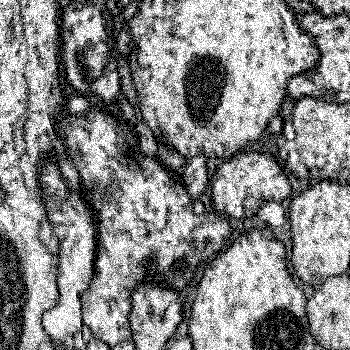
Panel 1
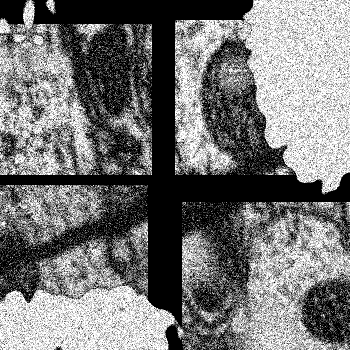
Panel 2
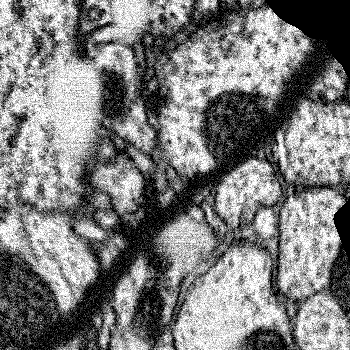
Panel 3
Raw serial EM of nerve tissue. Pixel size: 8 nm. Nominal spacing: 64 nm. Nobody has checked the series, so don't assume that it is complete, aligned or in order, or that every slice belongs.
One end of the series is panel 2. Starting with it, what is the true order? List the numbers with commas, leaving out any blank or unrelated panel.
2, 3, 1

